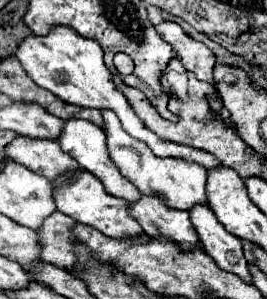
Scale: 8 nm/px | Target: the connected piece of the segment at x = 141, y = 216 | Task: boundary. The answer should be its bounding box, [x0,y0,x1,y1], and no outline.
[130,195,200,251]

